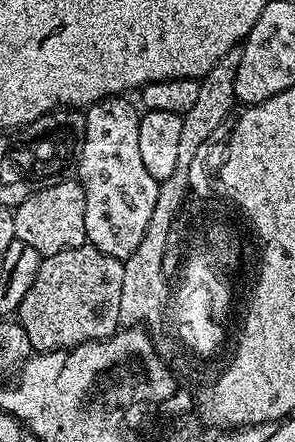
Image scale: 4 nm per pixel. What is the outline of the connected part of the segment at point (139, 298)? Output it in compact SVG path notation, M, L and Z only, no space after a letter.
M242 48L231 49L210 71L199 78L198 99L190 111L182 114L182 136L178 142L178 163L170 174L170 179L160 182L158 203L154 203L154 212L150 215L150 223L146 227L146 235L142 235L142 243L134 247L129 257L123 258L124 274L122 275L122 303L120 304L120 319L124 325L135 318L154 315L156 306L160 305L164 297L164 281L160 274L160 257L163 253L165 233L168 232L168 222L181 215L185 208L186 198L189 196L187 180L189 178L190 163L197 154L198 147L210 139L217 132L215 130L228 117L232 105L237 104L234 95L234 75L238 63L242 63Z

